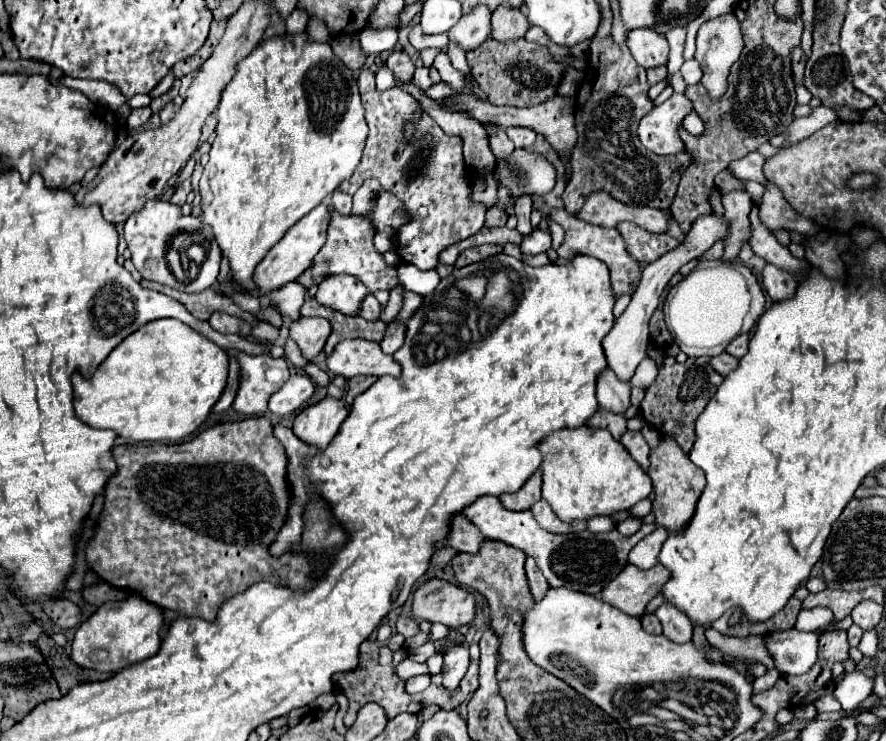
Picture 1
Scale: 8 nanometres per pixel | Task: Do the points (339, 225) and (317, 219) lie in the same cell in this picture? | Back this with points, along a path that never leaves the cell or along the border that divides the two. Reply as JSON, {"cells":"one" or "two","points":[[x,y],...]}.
{"cells":"two","points":[[297,281],[306,272],[309,265],[312,265],[316,254],[320,252],[327,240],[329,217],[332,208]]}

